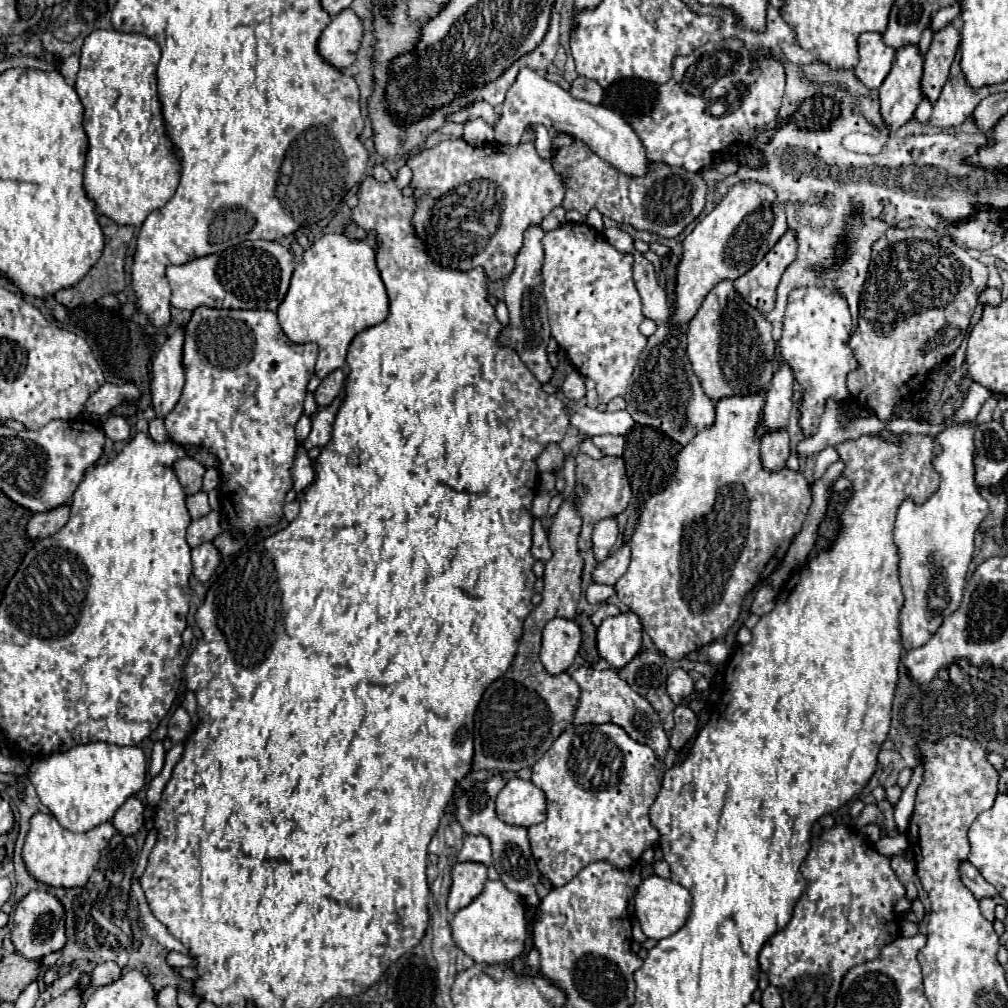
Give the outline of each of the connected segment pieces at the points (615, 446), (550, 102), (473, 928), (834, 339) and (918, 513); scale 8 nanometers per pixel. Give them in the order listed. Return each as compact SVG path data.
M596 435L592 443L602 451L602 455L620 457L624 451L624 437L620 435Z
M522 69L506 93L506 101L502 105L502 117L498 125L494 127L496 141L504 145L516 145L520 143L522 133L530 125L544 125L548 129L564 131L572 135L574 139L584 141L598 157L614 165L620 173L630 177L644 177L652 171L652 161L646 157L646 149L640 141L640 137L634 133L634 129L614 111L602 107L602 105L590 105L578 99L572 99L568 91L564 91L560 85L550 83L548 79L540 77L532 69Z
M486 881L482 893L470 905L454 913L450 929L454 943L476 963L492 965L492 963L514 961L524 951L524 941L526 941L524 901L520 895L508 891L504 883Z
M802 287L792 291L792 295L788 297L784 329L780 337L780 353L784 363L790 365L804 393L804 401L798 409L798 425L804 435L814 435L818 431L820 417L826 409L826 399L834 399L836 403L840 403L850 397L850 391L846 387L846 375L858 367L858 361L848 345L850 331L850 311L842 295L826 295L818 287Z
M948 397L940 409L944 415L944 431L940 431L934 439L940 445L940 451L932 457L932 467L940 475L940 485L932 497L928 497L922 505L914 503L912 499L904 499L898 507L896 525L894 525L894 543L898 547L898 573L900 585L904 593L904 605L900 611L900 633L904 647L916 649L928 643L928 639L938 631L940 623L946 615L956 611L962 599L966 571L974 553L974 535L978 525L988 515L988 503L982 499L976 483L974 483L974 429L976 421L956 423L956 397Z

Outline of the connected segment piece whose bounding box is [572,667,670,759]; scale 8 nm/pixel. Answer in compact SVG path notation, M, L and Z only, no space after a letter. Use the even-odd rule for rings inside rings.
M578 667L572 673L572 679L580 685L580 699L574 713L576 725L616 723L624 727L628 735L632 735L632 739L640 739L640 743L648 743L648 747L654 749L658 759L664 759L670 743L666 743L666 731L660 725L658 713L652 709L652 705L644 697L640 697L628 683L624 683L614 669L596 671L592 667Z

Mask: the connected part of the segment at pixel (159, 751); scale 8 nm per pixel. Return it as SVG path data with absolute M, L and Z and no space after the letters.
M156 741L152 757L150 757L150 769L148 769L150 777L156 777L162 771L162 767L164 767L164 755L166 755L166 751L164 751L163 742Z

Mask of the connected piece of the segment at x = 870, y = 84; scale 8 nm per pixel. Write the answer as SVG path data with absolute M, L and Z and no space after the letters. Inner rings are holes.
M862 33L858 39L860 63L854 75L864 83L866 89L878 89L890 73L896 51L882 41L880 33Z

